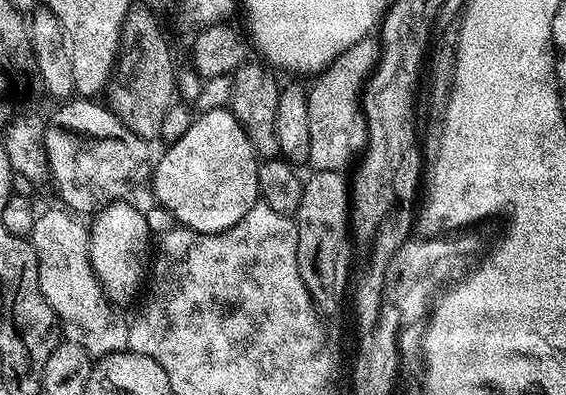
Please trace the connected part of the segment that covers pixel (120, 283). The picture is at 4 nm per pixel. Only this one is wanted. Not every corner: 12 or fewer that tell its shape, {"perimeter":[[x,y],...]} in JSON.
{"perimeter":[[124,199],[89,225],[91,266],[116,307],[149,273],[146,212]]}

